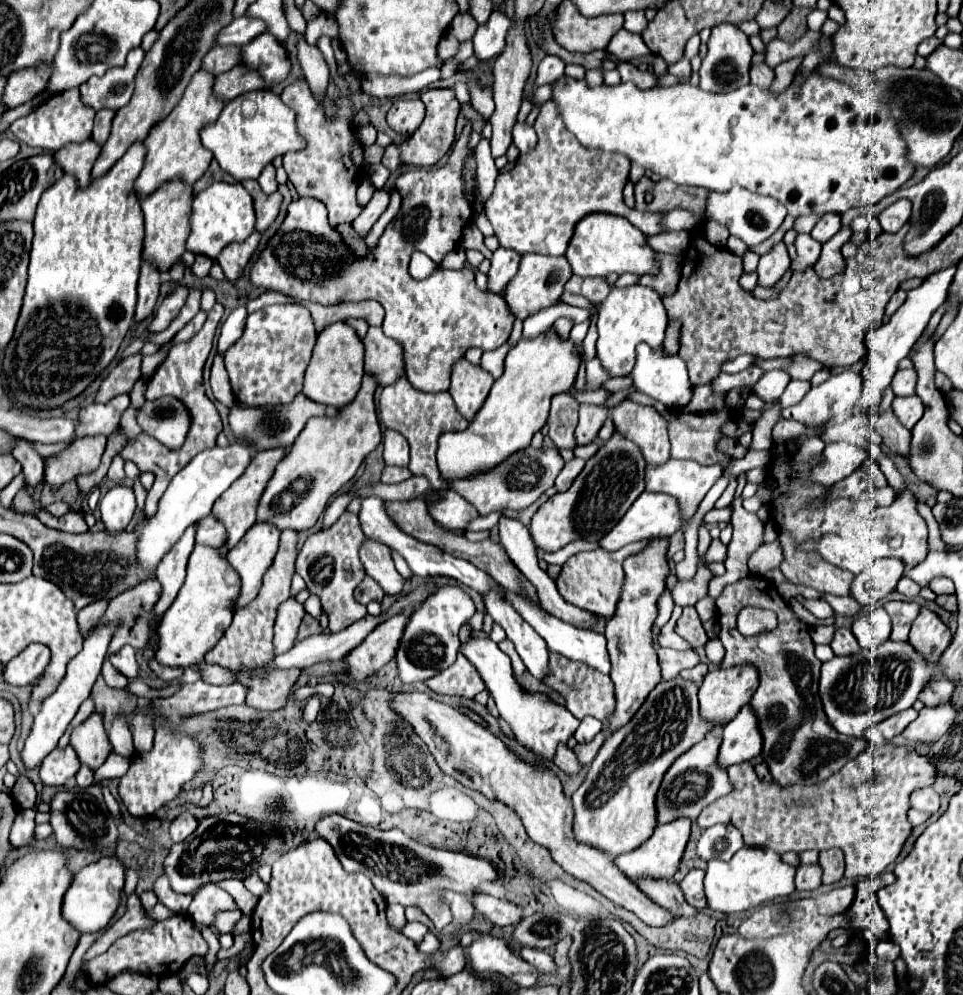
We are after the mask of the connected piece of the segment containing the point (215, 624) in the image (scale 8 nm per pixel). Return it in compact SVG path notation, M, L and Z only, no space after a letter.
M197 544L191 558L189 558L189 570L187 570L185 586L181 588L177 602L173 602L173 606L165 612L165 618L157 630L159 640L157 640L155 660L159 664L171 666L171 668L191 668L191 666L197 666L199 662L203 662L205 654L215 646L217 640L221 640L225 628L231 624L233 610L231 610L229 602L233 602L233 594L237 594L237 586L239 586L237 572L229 566L229 562L225 562L225 556L221 556L219 550Z

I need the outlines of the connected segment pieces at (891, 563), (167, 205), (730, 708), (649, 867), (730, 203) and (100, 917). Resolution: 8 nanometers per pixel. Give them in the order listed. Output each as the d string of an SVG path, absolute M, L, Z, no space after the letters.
M879 558L861 574L855 576L851 586L851 596L865 606L875 606L885 598L903 576L903 562L899 558Z
M169 182L169 186L161 186L157 194L151 194L149 198L145 198L145 202L141 202L141 210L145 214L145 244L141 258L143 262L153 264L161 274L167 274L185 252L185 240L189 236L191 198L191 186L181 186L181 182Z
M737 666L737 668L719 668L705 676L701 688L699 688L699 714L705 722L709 722L713 728L729 724L735 714L751 700L759 686L759 676L753 666Z
M679 818L675 822L669 822L669 824L659 824L647 842L643 842L639 848L635 848L629 854L617 856L613 864L633 882L637 878L657 878L657 880L667 878L667 880L671 880L681 864L689 836L691 836L691 820L689 818Z
M733 186L729 192L709 192L705 210L711 220L725 226L729 230L729 234L741 238L749 246L757 246L763 240L767 240L781 226L783 218L787 216L785 206L779 200L775 200L771 196L761 196L761 194L749 192L747 188L741 188L741 186Z
M103 856L101 860L85 866L73 876L71 886L63 896L63 908L61 908L63 918L71 922L81 934L101 930L103 926L109 924L119 906L119 892L123 884L125 884L125 868L115 856L113 858Z

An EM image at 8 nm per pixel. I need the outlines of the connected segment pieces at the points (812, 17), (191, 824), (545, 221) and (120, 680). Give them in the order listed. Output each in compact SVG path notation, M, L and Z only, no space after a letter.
M815 8L815 10L807 16L807 24L809 24L811 30L821 30L821 26L825 24L825 20L827 20L827 12L825 12L825 10L819 10L819 8Z
M177 816L171 824L171 838L173 842L181 842L185 840L195 828L197 828L197 818L195 816Z
M545 102L533 124L537 132L537 146L529 154L521 154L509 172L501 172L491 198L485 204L485 214L493 224L499 244L521 254L539 252L561 256L573 234L573 226L589 212L609 212L625 216L643 234L659 234L659 214L629 210L623 204L623 188L629 180L630 160L622 154L597 154L585 150L561 126L553 102Z
M105 660L103 662L103 678L105 678L105 682L109 684L109 686L113 686L113 688L125 688L127 684L129 684L129 680L109 662L109 660Z

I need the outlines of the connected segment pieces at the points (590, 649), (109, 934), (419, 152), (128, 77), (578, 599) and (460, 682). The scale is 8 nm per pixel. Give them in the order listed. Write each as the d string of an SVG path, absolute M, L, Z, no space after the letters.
M505 590L505 596L513 602L515 610L517 610L517 612L519 612L519 614L521 614L521 616L535 628L535 632L547 642L547 648L549 648L551 652L557 652L557 654L561 654L563 658L571 660L571 662L587 664L587 666L591 666L591 668L595 668L595 670L599 670L599 672L603 672L603 674L609 672L607 640L605 640L603 634L587 632L587 630L577 630L575 626L571 626L571 624L567 624L567 622L561 622L559 618L555 618L555 616L543 612L541 608L535 608L535 606L531 606L531 604L523 602L517 594L509 594L507 590Z
M135 892L129 894L125 914L123 914L123 916L121 916L121 918L119 918L101 938L95 940L95 944L87 950L83 962L85 962L87 958L91 958L91 956L97 956L97 954L105 952L117 938L125 936L127 932L131 932L131 930L149 930L149 928L155 926L155 922L157 922L157 920L151 918L151 916L147 914L147 910L143 908L139 896L137 896Z
M431 88L431 90L425 90L421 94L421 100L427 106L427 116L425 116L423 124L415 130L415 134L411 134L401 144L389 144L385 148L383 164L391 172L395 172L401 164L407 164L407 166L433 166L445 156L445 152L455 142L455 120L457 120L461 104L457 102L453 90L451 88Z
M133 48L127 54L125 66L113 66L105 76L93 76L85 84L81 84L83 102L93 106L95 110L111 108L119 110L125 106L133 94L133 78L145 60L143 48Z
M639 540L639 542L633 542L629 546L623 546L621 550L617 552L609 552L609 550L595 550L595 552L581 552L581 554L575 554L573 558L569 558L569 562L563 566L559 578L555 580L557 582L557 588L561 592L561 596L583 608L583 610L589 610L593 614L599 614L603 618L611 618L617 610L617 602L621 598L621 592L623 592L623 584L625 584L625 570L623 570L623 562L629 558L629 556L635 556L639 554L641 550L647 548L647 542L649 540Z
M461 652L457 654L457 660L447 670L429 678L425 684L439 694L451 694L451 696L459 694L467 698L473 698L485 688L485 682L481 680L477 668L465 656L461 656Z

